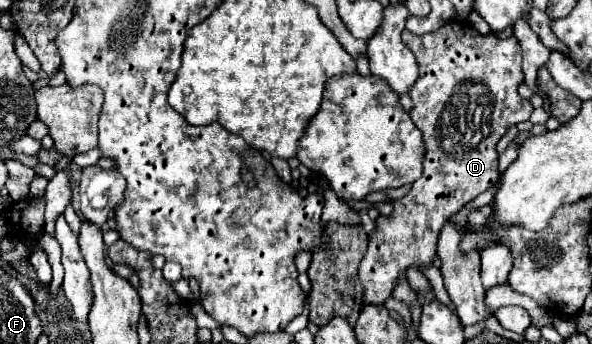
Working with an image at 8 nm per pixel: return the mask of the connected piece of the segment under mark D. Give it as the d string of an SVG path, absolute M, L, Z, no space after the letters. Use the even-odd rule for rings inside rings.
M447 21L441 29L427 35L413 35L407 29L403 31L405 45L413 51L419 63L419 81L411 87L409 95L413 99L413 111L409 113L417 129L425 139L425 171L417 183L411 185L411 191L391 201L393 213L389 217L379 215L375 219L375 229L369 233L369 245L365 257L359 265L359 279L365 291L365 303L381 305L393 291L397 279L405 273L409 265L431 265L437 251L437 237L441 227L447 223L449 215L457 213L465 203L475 199L479 193L499 181L499 165L495 145L507 133L509 127L527 121L533 107L527 99L521 99L517 85L523 81L521 73L521 45L515 37L499 39L495 35L479 35L465 21ZM487 91L491 97L491 115L487 121Z

